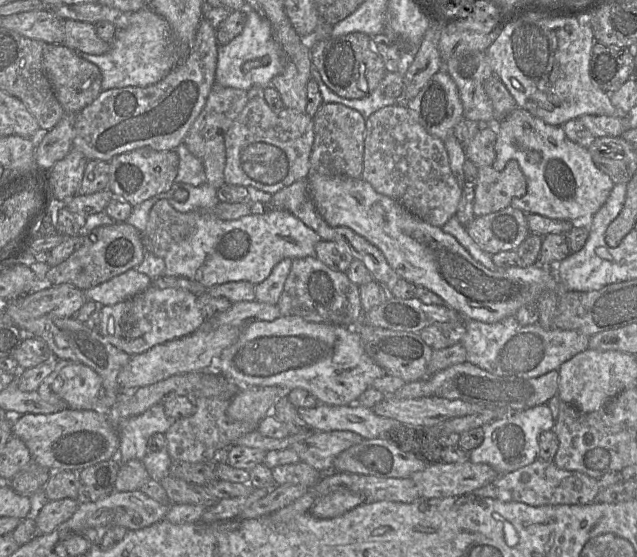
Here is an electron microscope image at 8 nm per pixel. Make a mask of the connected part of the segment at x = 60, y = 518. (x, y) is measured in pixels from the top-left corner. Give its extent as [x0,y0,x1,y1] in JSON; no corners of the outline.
[34,499,78,535]

